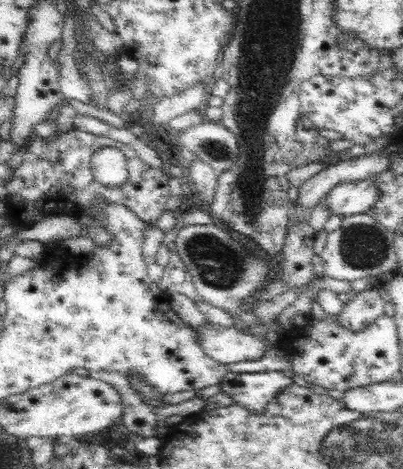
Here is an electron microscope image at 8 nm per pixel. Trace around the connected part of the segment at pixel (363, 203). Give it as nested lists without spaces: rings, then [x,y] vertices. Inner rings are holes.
[[[370,180],[342,182],[335,185],[326,195],[326,204],[330,215],[338,215],[344,219],[359,213],[366,213],[376,199],[380,197],[380,190]]]

